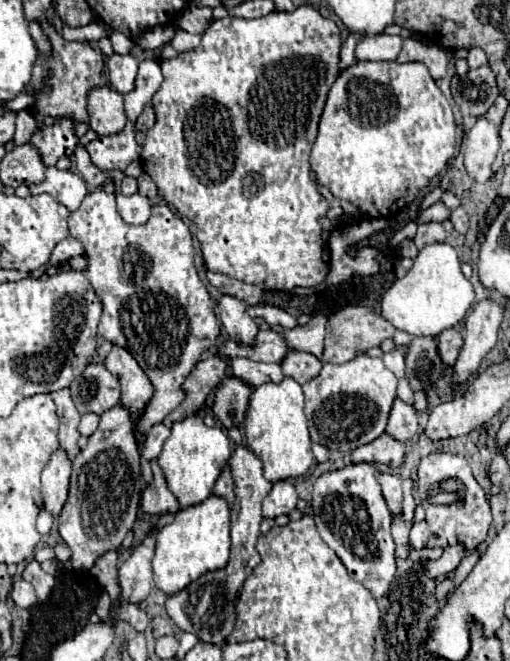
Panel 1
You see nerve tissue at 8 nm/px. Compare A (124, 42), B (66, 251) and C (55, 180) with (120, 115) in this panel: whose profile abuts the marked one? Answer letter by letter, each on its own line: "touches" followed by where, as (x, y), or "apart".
A: apart
B: apart
C: apart

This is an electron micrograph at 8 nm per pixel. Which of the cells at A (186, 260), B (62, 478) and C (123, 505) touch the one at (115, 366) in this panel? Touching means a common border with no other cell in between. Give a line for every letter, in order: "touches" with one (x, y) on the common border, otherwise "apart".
A: touches (143, 372)
B: apart
C: touches (129, 413)

